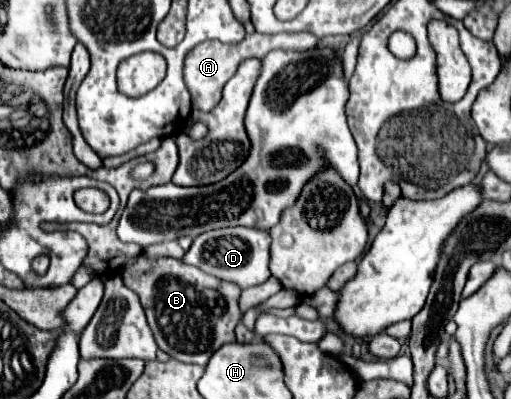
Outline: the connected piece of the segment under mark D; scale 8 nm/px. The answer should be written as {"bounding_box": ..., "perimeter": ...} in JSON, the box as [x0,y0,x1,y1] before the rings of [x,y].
{"bounding_box":[182,227,270,289],"perimeter":[[[226,227],[226,229],[212,229],[198,235],[182,261],[200,267],[208,275],[214,275],[222,281],[236,283],[240,289],[248,289],[260,285],[270,277],[268,249],[270,249],[270,235],[266,231],[248,229],[248,227]]]}

